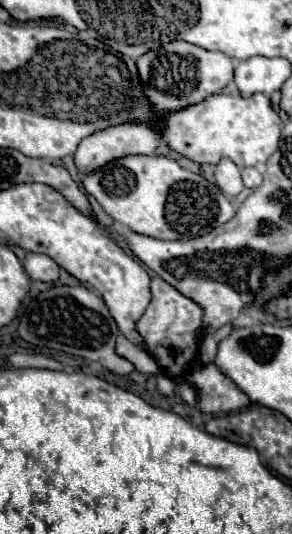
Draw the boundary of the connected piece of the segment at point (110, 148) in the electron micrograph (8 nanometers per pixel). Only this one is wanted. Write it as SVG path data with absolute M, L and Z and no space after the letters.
M124 122L124 124L108 126L104 130L98 130L98 132L86 136L74 154L74 162L82 174L88 174L114 158L122 158L122 156L130 156L130 154L152 154L158 148L158 144L160 144L160 132L156 128L152 128L150 124Z

